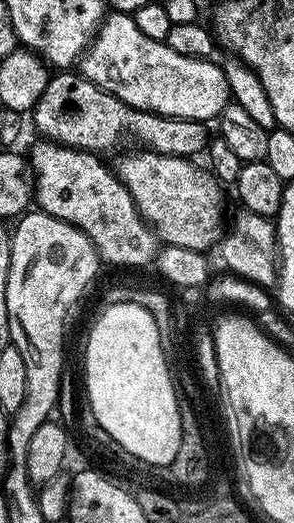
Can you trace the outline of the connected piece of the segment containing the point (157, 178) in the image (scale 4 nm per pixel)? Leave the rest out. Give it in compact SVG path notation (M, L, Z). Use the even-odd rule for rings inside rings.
M146 150L145 152L134 152L138 154L126 154L122 159L119 160L118 166L116 165L116 173L118 179L124 184L124 188L128 188L128 192L132 196L132 200L136 204L136 208L140 212L140 216L142 219L146 221L147 226L150 227L151 230L154 231L155 235L165 245L179 245L180 248L188 248L194 249L198 251L209 251L210 249L221 239L224 233L224 222L222 226L222 190L223 187L220 185L217 178L214 177L213 174L210 173L209 169L197 166L197 161L191 160L189 158L177 158L176 156L172 156L171 154L158 154L154 150Z

